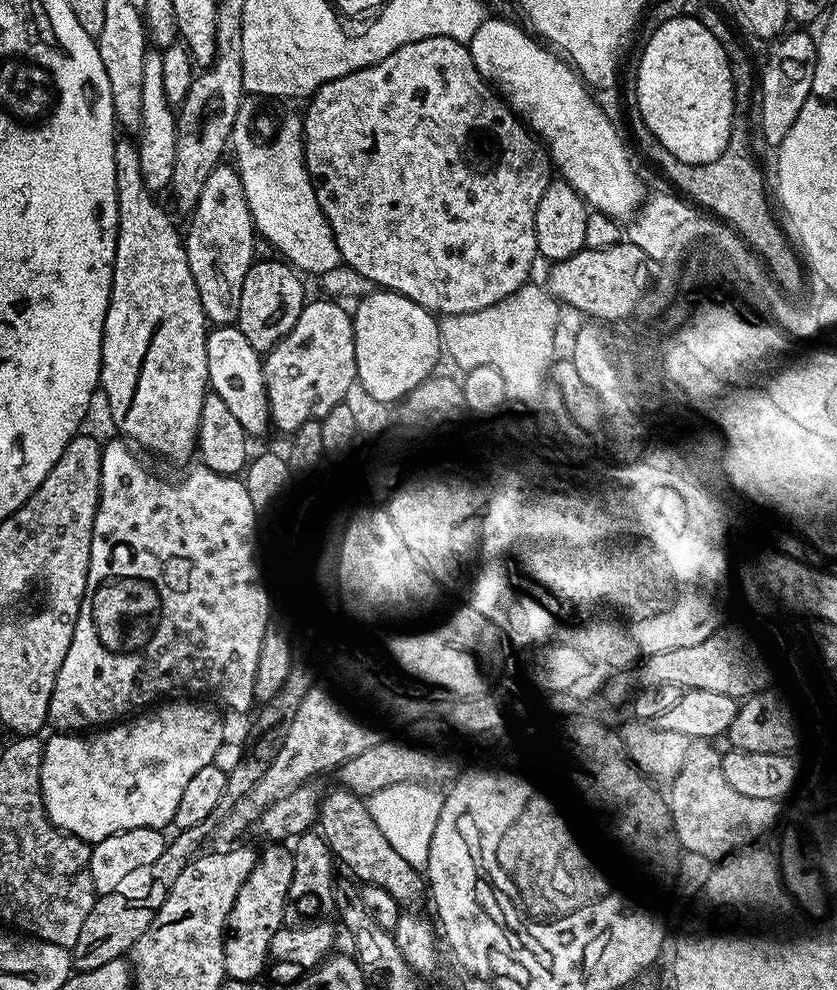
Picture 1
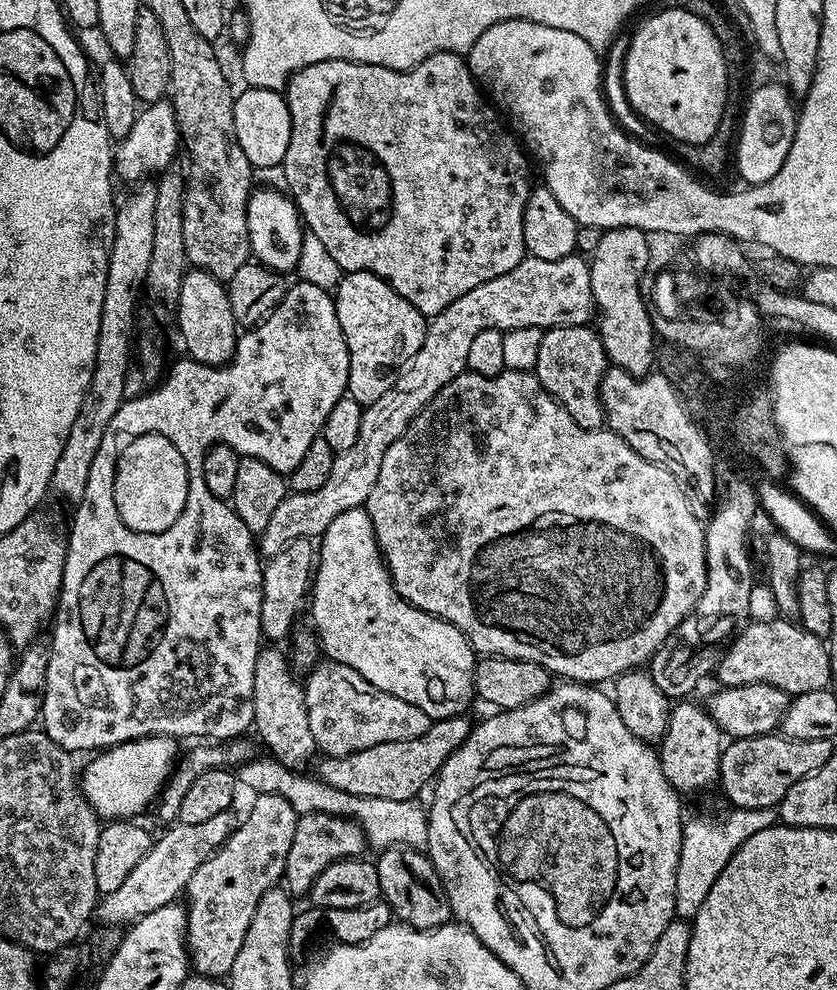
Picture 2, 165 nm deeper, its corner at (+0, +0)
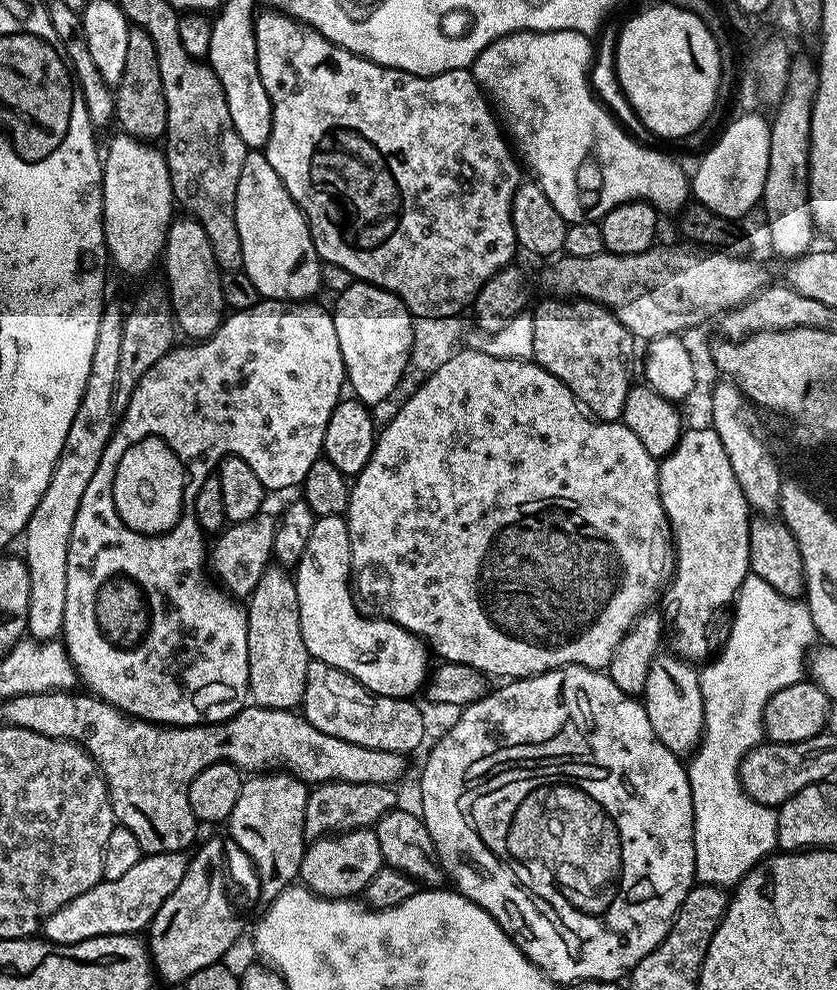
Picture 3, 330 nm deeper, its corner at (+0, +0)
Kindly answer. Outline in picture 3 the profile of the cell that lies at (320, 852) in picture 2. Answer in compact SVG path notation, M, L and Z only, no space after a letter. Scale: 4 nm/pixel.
M331 780L317 784L308 793L304 815L304 839L311 842L337 832L349 832L355 828L372 828L390 809L397 807L397 789L390 784L374 782L338 782Z

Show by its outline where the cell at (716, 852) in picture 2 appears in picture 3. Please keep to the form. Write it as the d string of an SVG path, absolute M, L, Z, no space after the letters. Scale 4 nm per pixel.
M750 574L742 582L734 611L736 613L732 616L732 629L728 632L728 641L725 642L720 657L718 652L715 659L699 669L704 703L704 735L700 737L700 743L696 751L691 753L690 763L687 765L694 806L696 880L702 884L715 884L722 889L739 884L740 879L755 864L777 851L777 809L754 802L754 798L744 793L740 784L740 763L750 749L765 739L764 707L768 700L778 694L778 690L801 680L806 672L810 649L818 640L814 618L810 618L807 603L800 598L778 594L778 590L770 586L770 582L762 582L762 578L757 576Z

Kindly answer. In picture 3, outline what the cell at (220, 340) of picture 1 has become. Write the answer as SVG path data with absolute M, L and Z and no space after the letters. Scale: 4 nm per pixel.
M191 218L173 219L168 226L168 241L164 243L162 268L168 275L166 287L168 299L172 302L172 314L176 317L176 326L196 342L203 342L213 336L226 315L226 305L222 298L221 266L214 258L210 238L198 221Z

